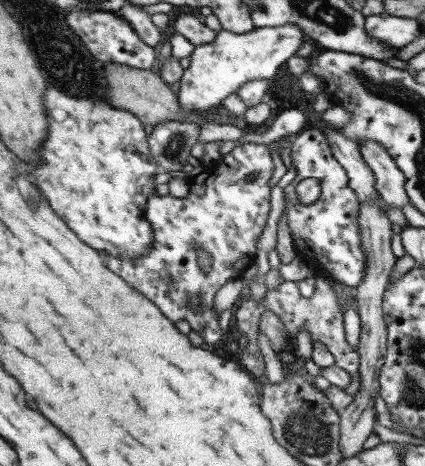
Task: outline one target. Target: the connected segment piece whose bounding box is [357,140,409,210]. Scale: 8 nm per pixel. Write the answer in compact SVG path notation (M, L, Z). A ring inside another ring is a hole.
M360 140L358 150L361 159L369 166L375 178L374 188L381 196L385 205L391 205L398 210L409 202L404 191L405 176L395 166L393 159L385 148L375 140Z

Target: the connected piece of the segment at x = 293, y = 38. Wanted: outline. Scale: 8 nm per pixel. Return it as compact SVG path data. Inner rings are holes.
M297 24L255 28L245 33L222 29L211 44L196 46L190 56L190 65L184 70L178 98L187 112L200 112L217 108L229 96L238 93L253 80L277 79L281 65L299 52L307 40L305 31Z

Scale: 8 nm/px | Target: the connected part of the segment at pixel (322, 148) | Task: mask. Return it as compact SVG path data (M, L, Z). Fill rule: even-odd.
M313 125L296 135L291 145L290 160L296 174L282 193L296 252L305 258L314 276L329 276L335 282L355 289L364 276L365 250L360 242L359 200L348 184L345 168L335 159L323 133ZM305 179L320 187L319 197L307 205L299 199L295 190Z

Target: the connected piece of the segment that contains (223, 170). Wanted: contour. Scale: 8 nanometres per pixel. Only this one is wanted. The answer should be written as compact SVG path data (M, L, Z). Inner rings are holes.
M249 143L234 147L229 153L221 156L221 160L199 171L196 181L189 184L187 196L175 198L169 194L164 196L153 194L146 208L146 216L153 223L153 231L155 231L153 250L147 256L141 256L139 260L107 256L108 267L159 305L169 320L174 323L186 320L191 329L199 333L206 343L214 345L221 340L225 332L219 326L219 313L213 311L215 294L229 280L241 278L245 270L255 262L255 254L259 252L257 244L265 230L269 210L271 210L269 182L273 178L273 172L275 172L275 164L273 164L271 150L267 146ZM251 174L257 174L257 177L253 181L247 181ZM197 247L208 251L213 258L209 272L205 273L199 268L199 258L195 252ZM197 296L201 296L201 311L195 311L189 307L191 300Z

